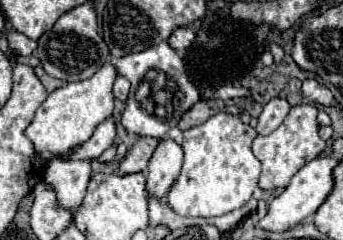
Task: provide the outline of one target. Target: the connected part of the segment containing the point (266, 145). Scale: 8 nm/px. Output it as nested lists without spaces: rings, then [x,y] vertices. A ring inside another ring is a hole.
[[[312,104],[294,106],[284,122],[268,136],[264,136],[260,142],[252,144],[254,156],[262,162],[262,174],[260,174],[260,188],[262,190],[276,190],[286,188],[292,180],[292,176],[310,160],[324,152],[326,142],[318,134],[318,122],[316,122],[318,108]]]

